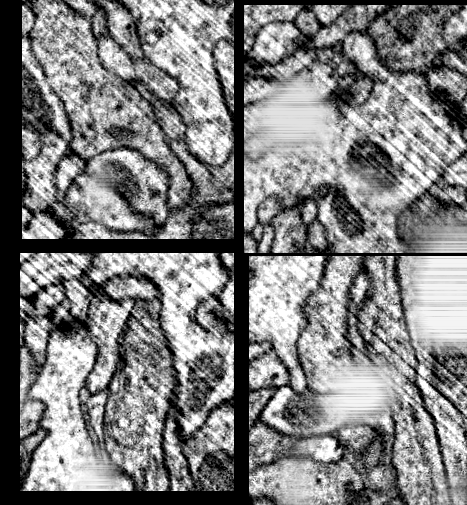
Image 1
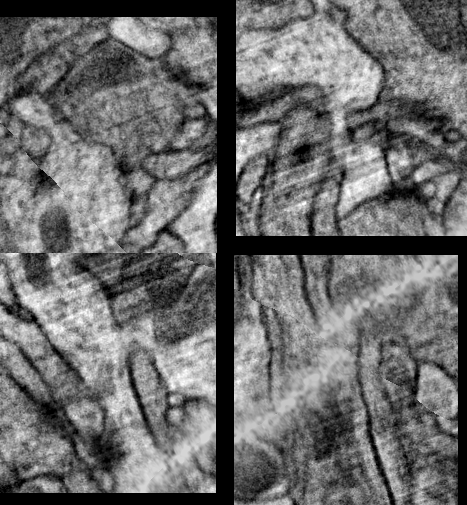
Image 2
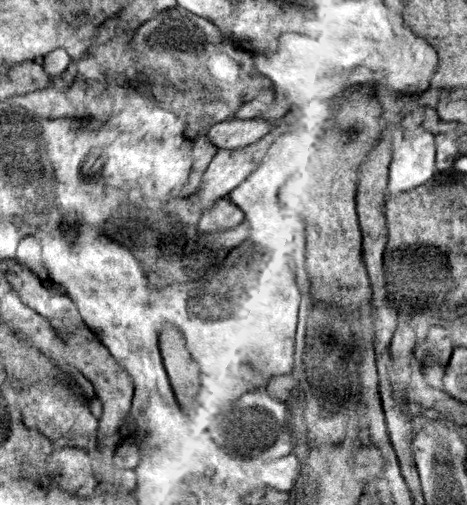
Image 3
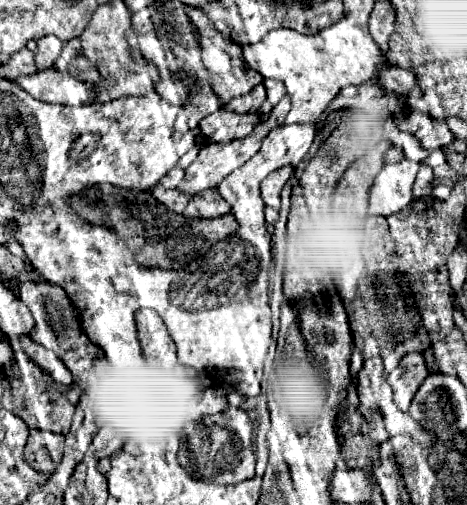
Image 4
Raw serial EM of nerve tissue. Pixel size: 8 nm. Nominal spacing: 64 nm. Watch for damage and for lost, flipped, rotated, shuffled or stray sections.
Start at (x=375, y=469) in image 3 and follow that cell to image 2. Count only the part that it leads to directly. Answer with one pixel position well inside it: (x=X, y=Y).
(x=345, y=502)

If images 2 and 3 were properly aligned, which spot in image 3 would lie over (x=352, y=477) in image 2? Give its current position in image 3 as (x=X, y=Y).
(x=359, y=439)

